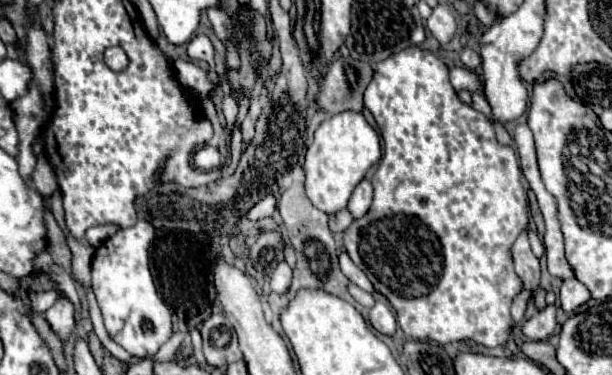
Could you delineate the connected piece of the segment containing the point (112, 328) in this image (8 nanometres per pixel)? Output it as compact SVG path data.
M139 219L133 227L121 229L103 241L97 247L91 263L93 291L101 307L105 327L109 335L135 357L155 355L159 347L173 335L173 311L163 299L159 299L149 267L153 237L155 227L151 227L151 223L145 219Z

